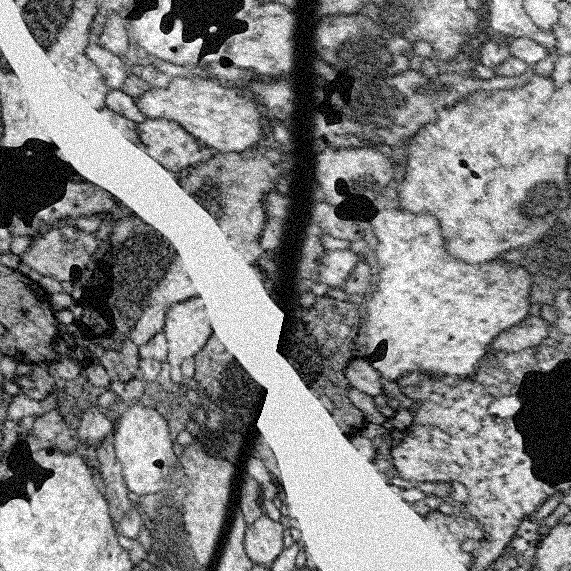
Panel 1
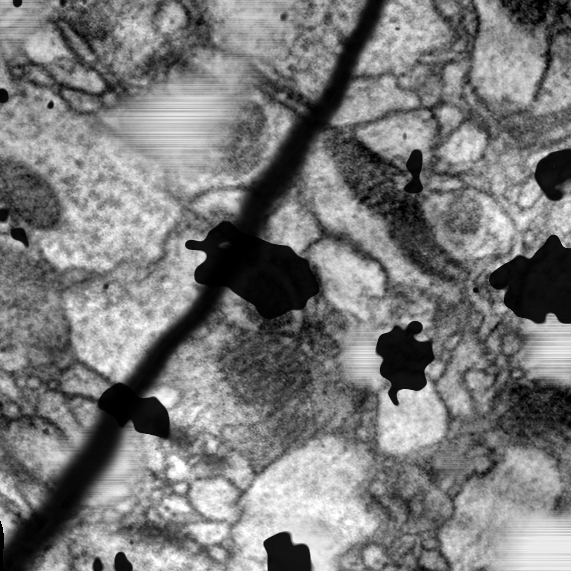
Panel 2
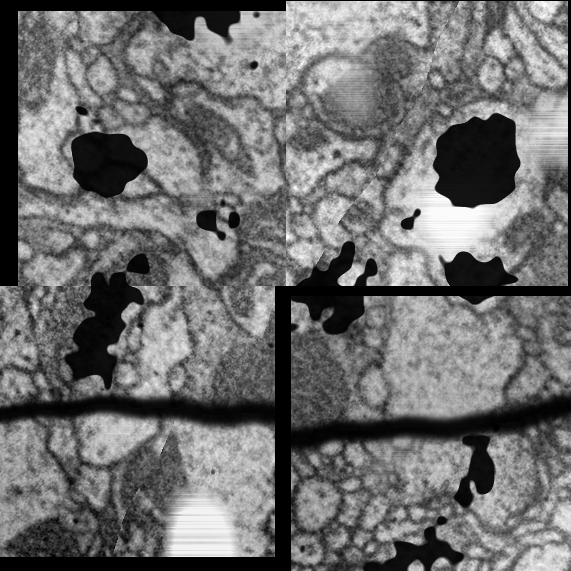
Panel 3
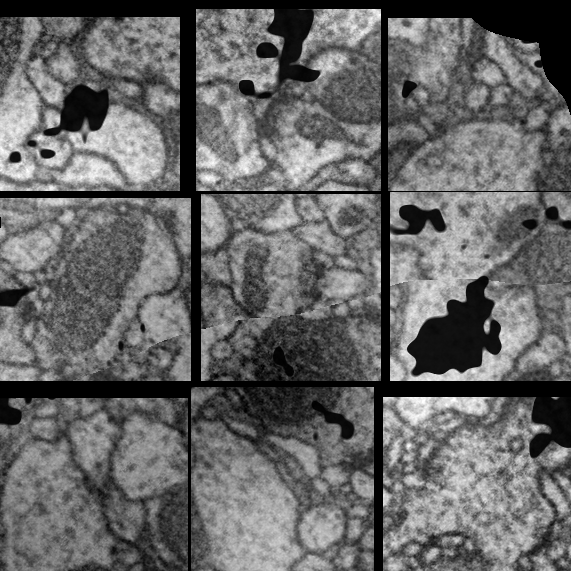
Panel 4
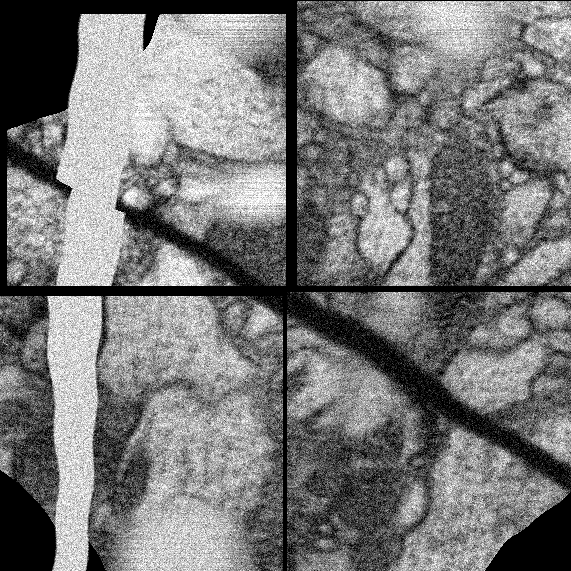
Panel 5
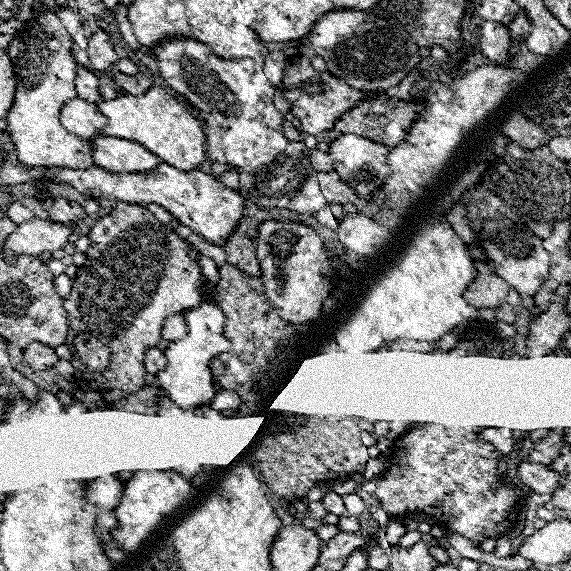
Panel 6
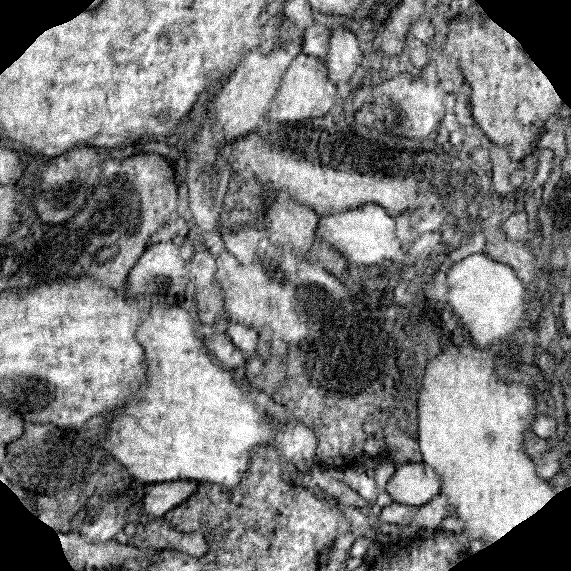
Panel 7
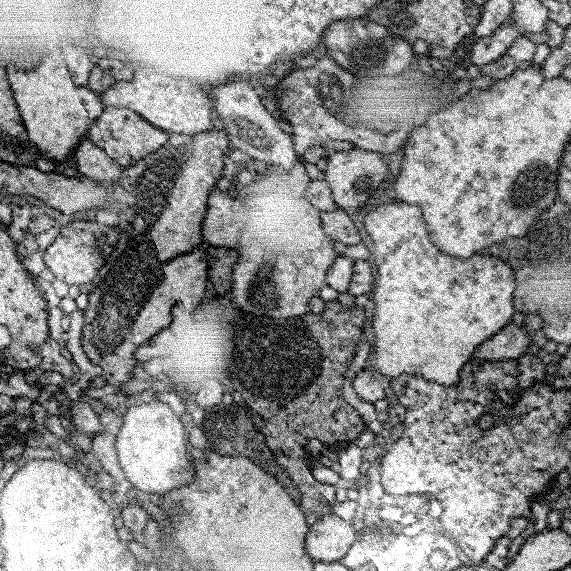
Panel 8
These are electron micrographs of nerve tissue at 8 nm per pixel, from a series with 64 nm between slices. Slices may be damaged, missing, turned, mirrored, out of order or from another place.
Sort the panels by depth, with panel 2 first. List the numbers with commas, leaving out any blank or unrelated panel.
2, 7, 8, 1, 5, 4, 3, 6

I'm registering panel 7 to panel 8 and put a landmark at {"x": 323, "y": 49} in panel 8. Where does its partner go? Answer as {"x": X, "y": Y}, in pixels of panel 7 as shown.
{"x": 103, "y": 155}

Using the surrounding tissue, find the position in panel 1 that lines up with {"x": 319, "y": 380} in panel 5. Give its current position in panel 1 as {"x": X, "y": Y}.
{"x": 336, "y": 172}

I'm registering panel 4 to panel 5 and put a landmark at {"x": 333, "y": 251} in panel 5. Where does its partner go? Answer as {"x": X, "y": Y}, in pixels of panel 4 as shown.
{"x": 259, "y": 327}

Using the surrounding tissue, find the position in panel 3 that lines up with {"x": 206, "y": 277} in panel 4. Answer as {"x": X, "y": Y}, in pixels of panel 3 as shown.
{"x": 197, "y": 286}

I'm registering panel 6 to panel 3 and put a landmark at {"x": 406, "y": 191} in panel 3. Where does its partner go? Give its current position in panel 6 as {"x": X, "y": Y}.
{"x": 416, "y": 159}

